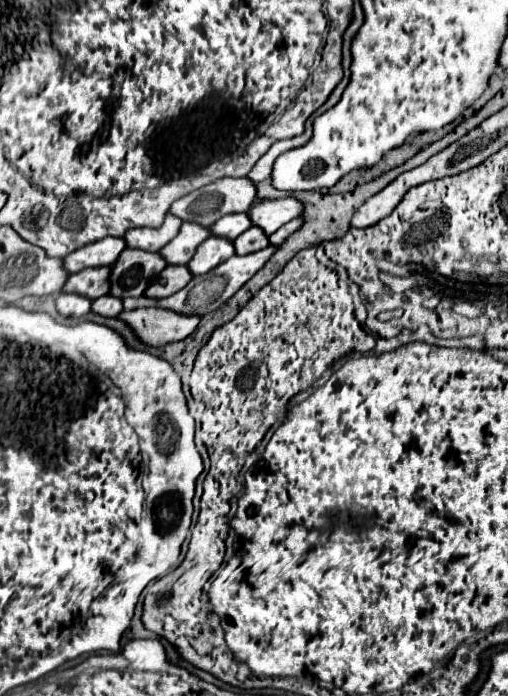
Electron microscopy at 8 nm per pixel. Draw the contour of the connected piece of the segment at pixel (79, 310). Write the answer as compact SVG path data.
M59 293L57 295L57 311L63 317L83 317L91 311L91 301L83 295Z

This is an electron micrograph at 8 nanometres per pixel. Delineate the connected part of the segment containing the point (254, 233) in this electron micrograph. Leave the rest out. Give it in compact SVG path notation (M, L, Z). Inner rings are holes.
M251 227L245 233L241 233L237 239L233 239L233 247L237 255L249 255L269 247L269 239L265 237L265 233L261 233L261 229Z

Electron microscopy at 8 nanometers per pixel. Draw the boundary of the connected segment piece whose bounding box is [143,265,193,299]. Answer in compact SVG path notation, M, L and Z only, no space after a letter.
M167 265L159 277L145 289L145 297L153 297L153 299L163 299L163 297L169 297L173 293L177 293L179 289L183 289L189 281L191 281L191 273L187 267L181 267L181 265Z

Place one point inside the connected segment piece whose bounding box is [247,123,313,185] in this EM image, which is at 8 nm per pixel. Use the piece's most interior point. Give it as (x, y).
(262, 170)

